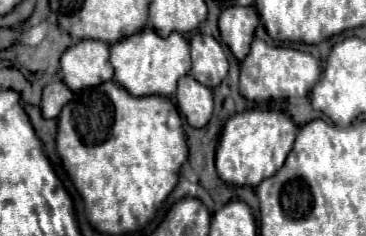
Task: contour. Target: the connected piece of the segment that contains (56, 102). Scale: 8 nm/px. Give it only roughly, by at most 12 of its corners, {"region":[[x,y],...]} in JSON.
{"region":[[61,80],[43,88],[43,118],[57,118],[73,92]]}

